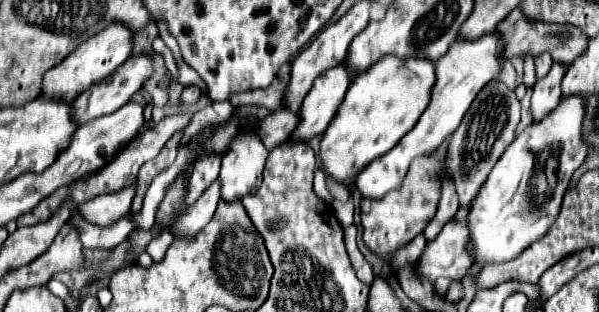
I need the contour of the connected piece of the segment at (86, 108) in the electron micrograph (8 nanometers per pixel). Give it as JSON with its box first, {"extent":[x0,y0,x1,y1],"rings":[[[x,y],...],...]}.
{"extent":[75,57,151,125],"rings":[[[147,57],[127,59],[111,77],[95,83],[91,89],[75,99],[75,121],[79,125],[123,107],[151,75],[151,61]]]}

